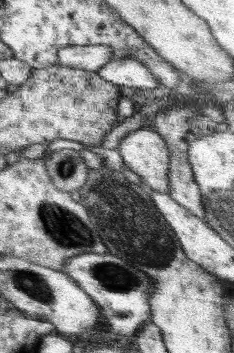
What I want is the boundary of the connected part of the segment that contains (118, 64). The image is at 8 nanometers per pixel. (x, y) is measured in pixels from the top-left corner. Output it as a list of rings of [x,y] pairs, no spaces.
[[[128,56],[111,60],[106,66],[97,71],[100,78],[107,82],[113,83],[118,87],[131,88],[156,88],[160,87],[160,83],[156,81],[156,77],[144,67],[137,58]]]

